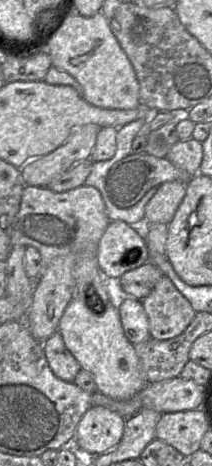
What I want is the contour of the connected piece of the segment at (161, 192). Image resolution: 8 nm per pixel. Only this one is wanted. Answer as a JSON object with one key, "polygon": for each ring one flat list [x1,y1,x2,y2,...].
{"polygon":[[170,181,157,187,156,194,145,207,147,224,169,224,186,194,186,182]]}

